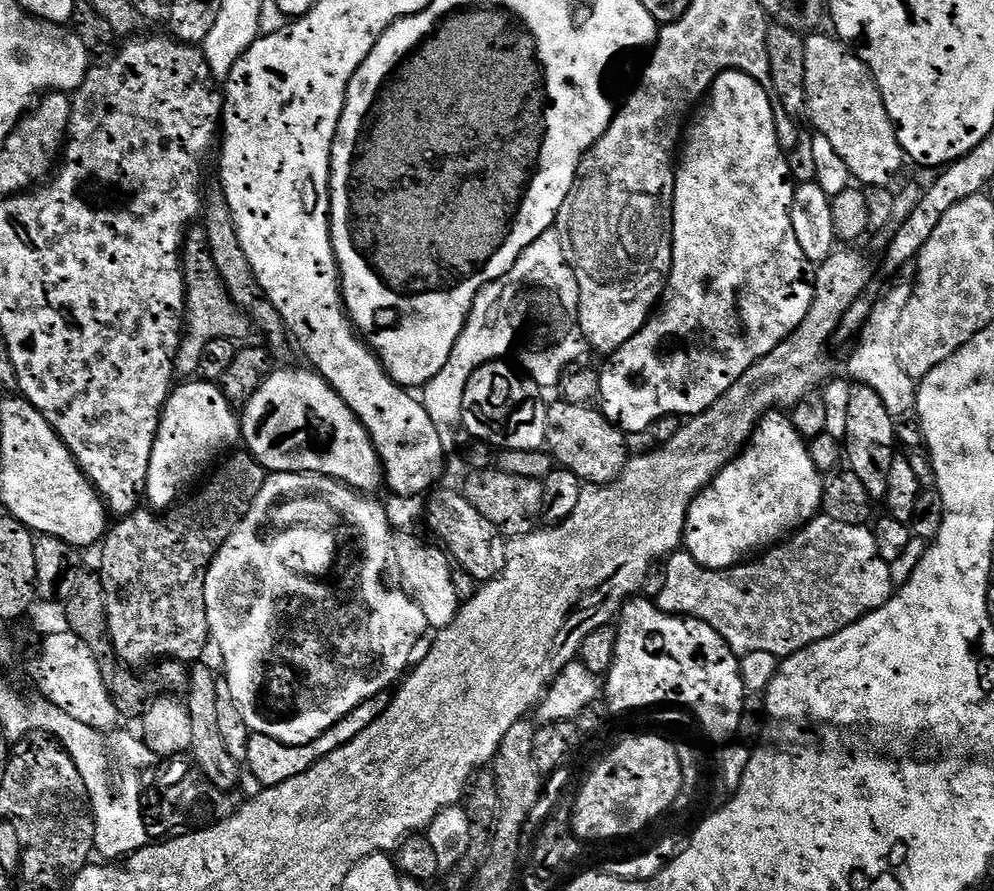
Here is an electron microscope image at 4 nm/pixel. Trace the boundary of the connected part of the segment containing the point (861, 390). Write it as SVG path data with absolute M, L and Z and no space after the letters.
M853 383L848 390L849 405L846 411L846 430L842 439L842 448L846 453L847 467L858 474L859 481L868 491L873 501L883 501L888 493L888 475L894 459L892 447L897 447L897 425L887 412L882 398L870 390L870 386Z

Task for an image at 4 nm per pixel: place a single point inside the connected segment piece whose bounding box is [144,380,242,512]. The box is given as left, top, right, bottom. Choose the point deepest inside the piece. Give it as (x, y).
(197, 424)

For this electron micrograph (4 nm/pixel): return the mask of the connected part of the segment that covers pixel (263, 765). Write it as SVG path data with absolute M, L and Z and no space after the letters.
M381 694L359 704L346 718L340 719L330 730L324 731L318 739L306 744L286 745L278 742L277 739L270 738L269 735L251 733L247 748L247 769L250 768L253 776L261 783L261 787L280 785L282 782L304 773L326 754L333 753L334 750L350 743L362 730L366 730L367 726L372 725L380 717L381 713L388 708L388 701L389 699Z

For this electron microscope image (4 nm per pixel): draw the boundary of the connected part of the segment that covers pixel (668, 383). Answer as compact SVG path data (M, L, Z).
M735 70L723 72L708 89L699 108L695 113L695 116L697 115L696 121L694 121L694 116L687 129L686 139L682 144L682 155L679 157L678 167L675 169L676 185L674 186L674 202L672 203L672 268L668 271L668 282L664 285L664 295L654 314L649 316L642 326L642 330L638 330L626 343L615 349L609 355L612 357L609 358L608 365L604 369L601 367L598 372L599 411L603 412L604 417L625 434L644 432L655 420L660 420L663 416L689 418L706 411L710 406L714 406L715 400L726 394L727 388L732 386L734 382L738 382L738 378L742 377L746 370L750 370L764 355L770 354L775 347L791 336L792 332L804 323L812 305L814 284L810 279L810 263L806 254L803 253L802 246L799 245L794 227L791 226L791 202L795 194L794 181L788 171L788 156L781 145L780 135L776 129L776 109L769 89L765 85L759 84L754 78L750 78L750 74L745 72Z

